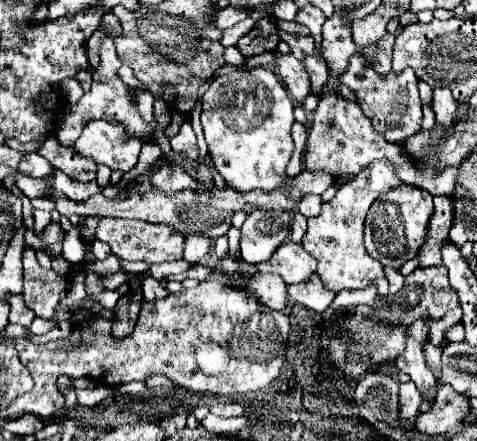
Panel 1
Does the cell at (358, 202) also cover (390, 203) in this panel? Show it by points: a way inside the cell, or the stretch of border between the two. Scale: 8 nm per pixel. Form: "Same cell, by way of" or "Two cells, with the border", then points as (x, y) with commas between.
Two cells, with the border (385, 268), (379, 261), (370, 257), (366, 251), (364, 243), (365, 220), (374, 201), (379, 196), (399, 187), (401, 184)

